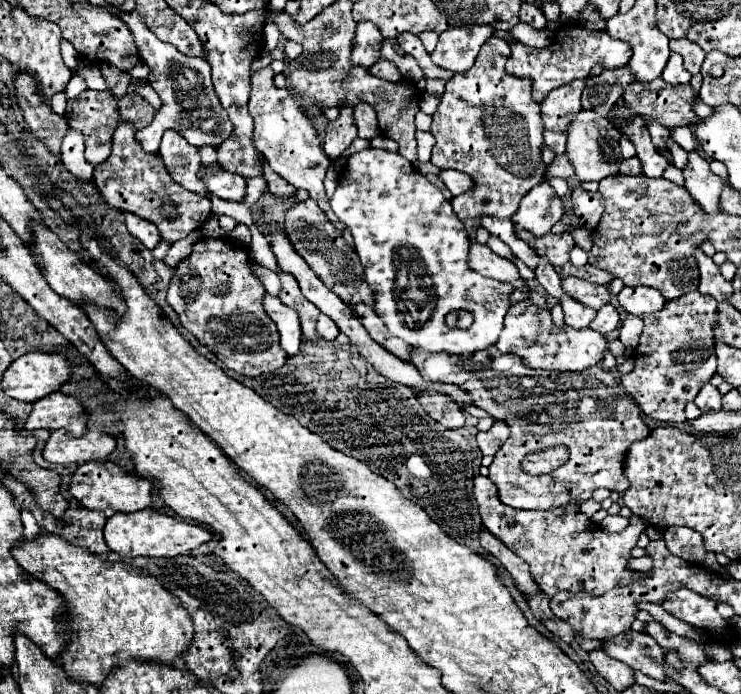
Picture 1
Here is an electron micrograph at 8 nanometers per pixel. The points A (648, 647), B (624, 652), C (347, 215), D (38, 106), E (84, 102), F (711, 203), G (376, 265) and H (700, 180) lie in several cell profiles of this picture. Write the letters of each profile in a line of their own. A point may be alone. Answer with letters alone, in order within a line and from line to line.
A B
C G
D
E
F H

